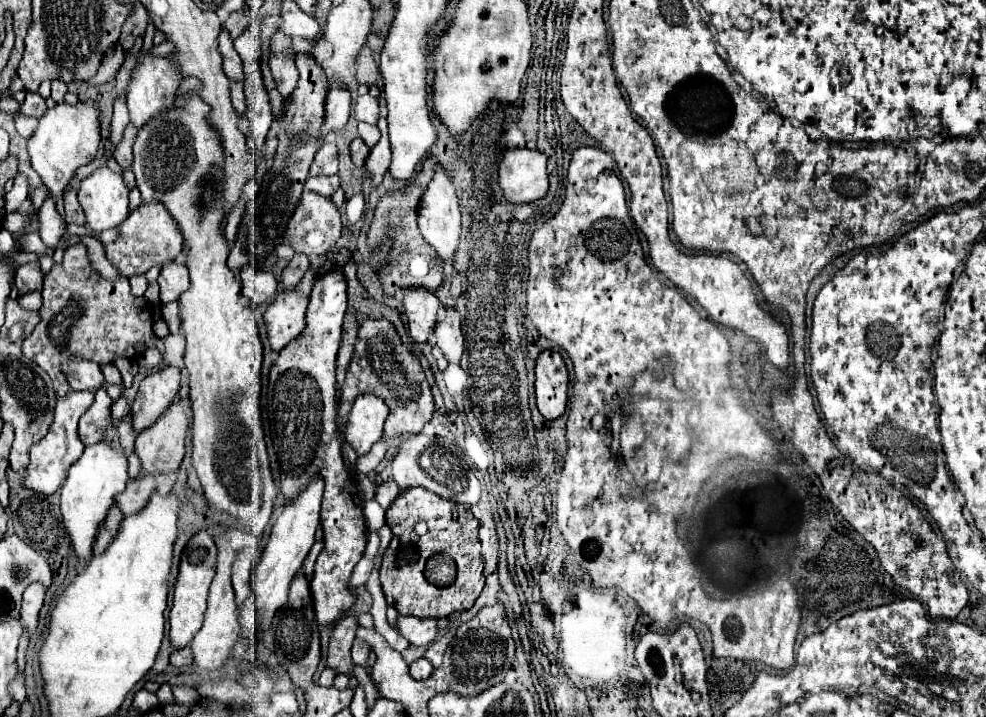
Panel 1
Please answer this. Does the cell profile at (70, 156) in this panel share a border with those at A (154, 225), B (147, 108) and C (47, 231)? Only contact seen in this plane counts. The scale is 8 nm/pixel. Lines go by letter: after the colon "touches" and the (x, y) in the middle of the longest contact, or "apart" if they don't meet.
A: apart
B: apart
C: touches (55, 207)

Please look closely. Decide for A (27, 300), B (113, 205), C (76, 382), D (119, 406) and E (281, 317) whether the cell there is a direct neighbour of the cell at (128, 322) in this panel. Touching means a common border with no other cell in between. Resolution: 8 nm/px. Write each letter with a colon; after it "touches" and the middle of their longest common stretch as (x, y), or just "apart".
A: touches (41, 300)
B: apart
C: touches (68, 358)
D: apart
E: apart

